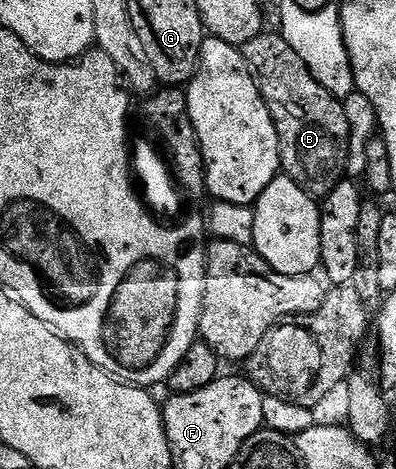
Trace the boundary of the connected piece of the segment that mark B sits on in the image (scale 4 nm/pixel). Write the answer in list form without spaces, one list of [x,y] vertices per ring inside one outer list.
[[[264,32],[258,34],[251,42],[246,42],[241,48],[243,59],[265,100],[271,113],[273,124],[279,137],[279,165],[282,173],[292,178],[300,188],[316,200],[326,198],[339,182],[344,181],[347,173],[347,157],[349,156],[349,122],[345,120],[345,108],[342,101],[335,98],[309,72],[305,60],[289,48],[282,33]]]

